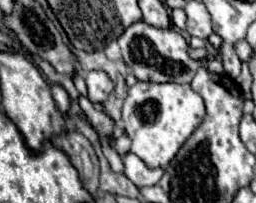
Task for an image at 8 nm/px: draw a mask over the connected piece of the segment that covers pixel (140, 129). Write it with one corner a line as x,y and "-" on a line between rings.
137,82
129,88
123,104
123,128
131,138
131,152
149,168
165,168
205,116
203,98
189,84

